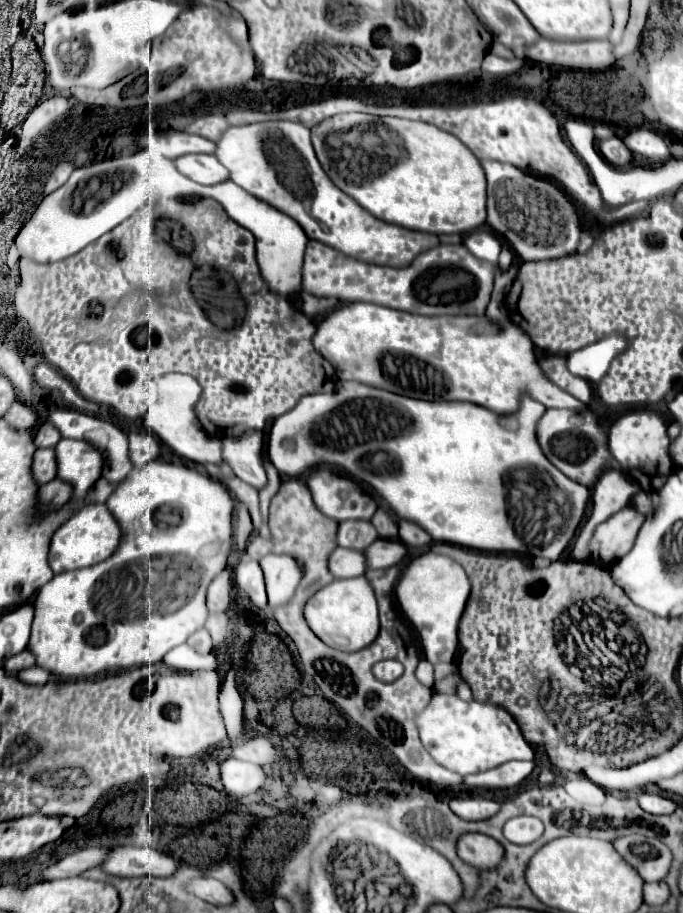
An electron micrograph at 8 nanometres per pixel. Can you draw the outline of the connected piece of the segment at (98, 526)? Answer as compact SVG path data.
M88 503L78 507L74 515L64 521L50 539L50 551L48 551L48 565L58 575L64 571L74 571L82 567L96 565L110 557L120 541L120 527L112 513L106 509L104 503Z

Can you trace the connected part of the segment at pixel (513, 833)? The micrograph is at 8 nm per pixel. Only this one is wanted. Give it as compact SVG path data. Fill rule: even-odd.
M518 815L518 817L512 817L506 821L502 833L504 837L510 841L510 843L520 843L520 845L526 845L526 843L532 843L536 841L544 831L544 825L540 819L536 817L530 817L530 815Z

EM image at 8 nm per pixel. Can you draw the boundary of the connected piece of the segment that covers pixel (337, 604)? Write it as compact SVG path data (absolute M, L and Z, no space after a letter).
M366 577L356 579L336 579L330 585L322 587L314 597L306 601L304 607L306 623L310 629L326 641L330 647L340 651L360 651L370 645L380 630L377 599Z

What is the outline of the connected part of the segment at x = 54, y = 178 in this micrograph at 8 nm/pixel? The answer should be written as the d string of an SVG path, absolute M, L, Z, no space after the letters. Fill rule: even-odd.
M62 161L62 163L58 163L56 169L52 171L48 183L46 183L46 191L44 191L44 193L52 193L52 191L56 191L60 185L64 185L64 181L68 181L68 177L70 177L70 173L72 173L74 169L76 169L74 161Z

